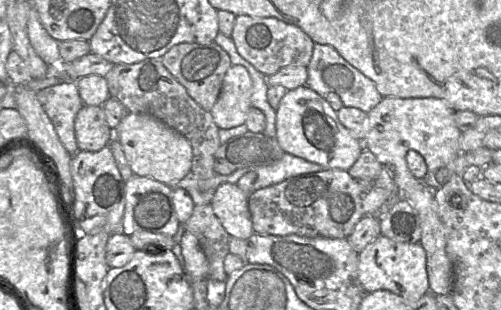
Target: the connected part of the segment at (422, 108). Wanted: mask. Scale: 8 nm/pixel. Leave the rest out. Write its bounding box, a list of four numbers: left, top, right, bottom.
[362,97,461,200]

